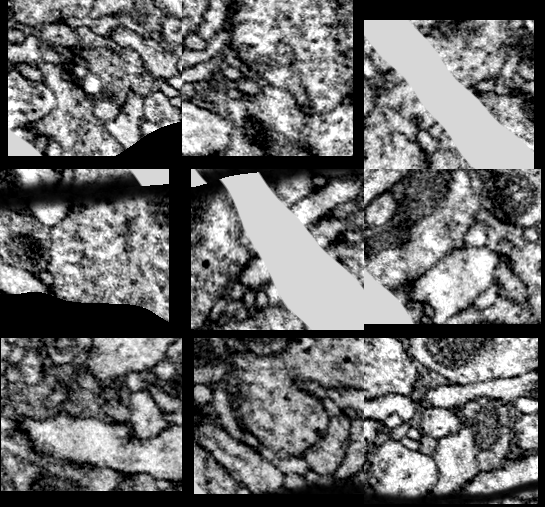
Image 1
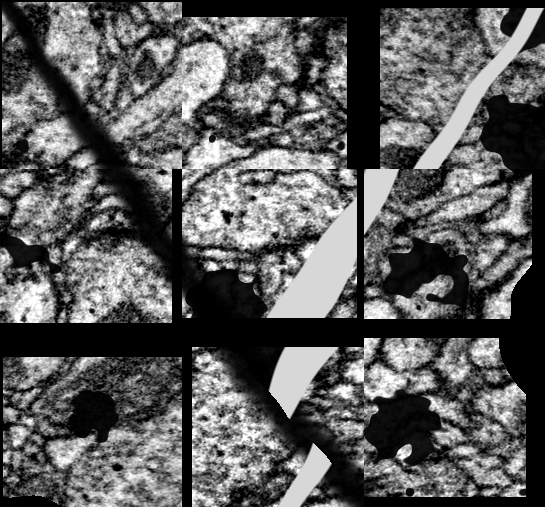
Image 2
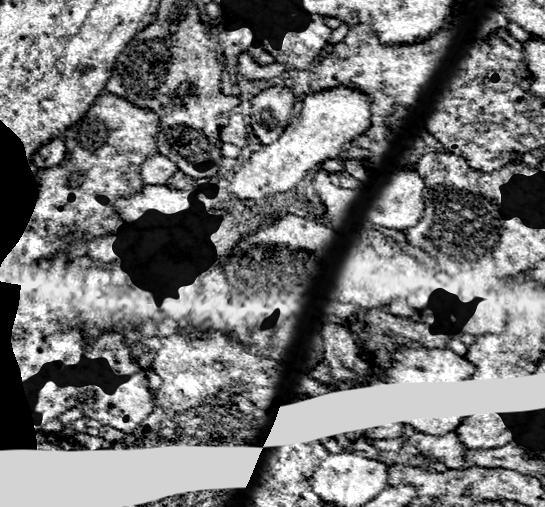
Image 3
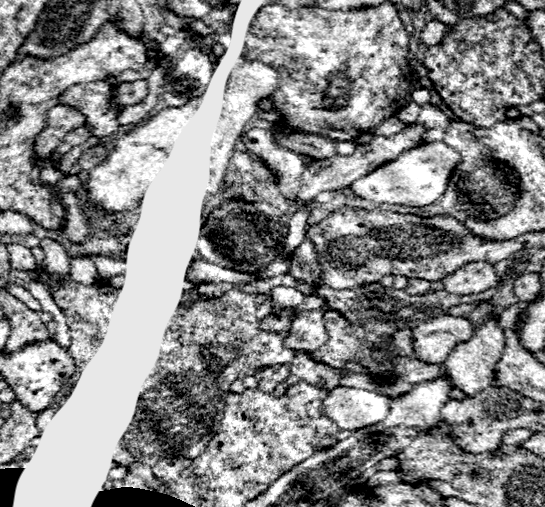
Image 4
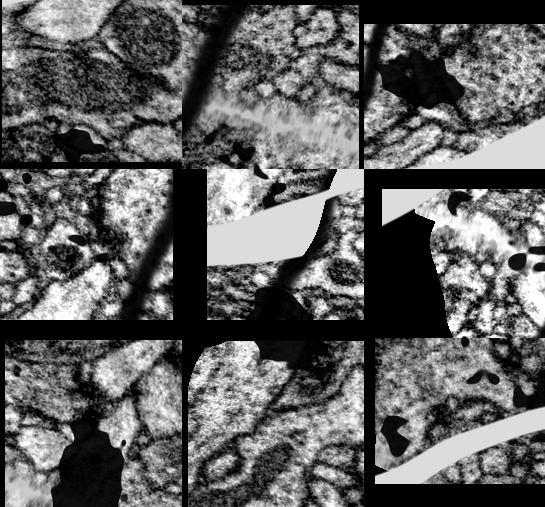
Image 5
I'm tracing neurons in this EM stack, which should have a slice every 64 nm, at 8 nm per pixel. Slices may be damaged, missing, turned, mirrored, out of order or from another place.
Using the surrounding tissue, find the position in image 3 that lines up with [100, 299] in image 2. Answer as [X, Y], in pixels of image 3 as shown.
[191, 389]

